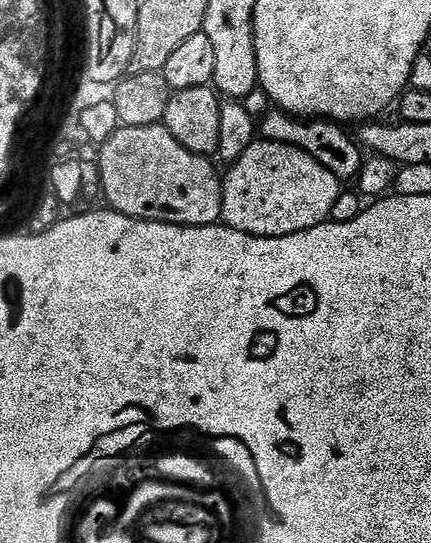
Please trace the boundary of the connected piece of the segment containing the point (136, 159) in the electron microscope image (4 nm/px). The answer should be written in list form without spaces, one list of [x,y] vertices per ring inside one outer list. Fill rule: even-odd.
[[[160,124],[150,126],[121,126],[99,149],[100,180],[104,183],[104,196],[117,212],[135,220],[157,220],[163,224],[186,224],[190,228],[215,224],[221,219],[222,187],[221,173],[216,173],[213,162],[207,156],[199,156],[182,147],[168,129]]]

